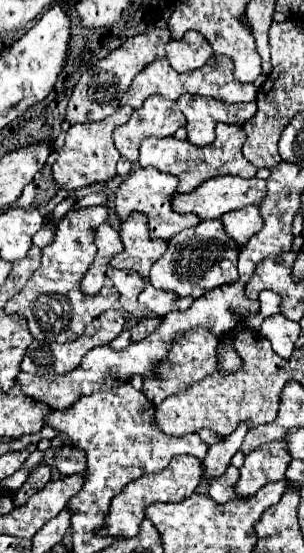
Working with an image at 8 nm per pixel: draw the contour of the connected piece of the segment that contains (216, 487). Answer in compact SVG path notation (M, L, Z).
M230 465L222 477L210 481L210 497L216 503L228 503L228 501L240 499L240 495L236 495L234 491L236 481L238 481L238 469Z

